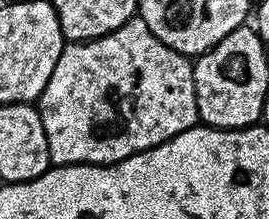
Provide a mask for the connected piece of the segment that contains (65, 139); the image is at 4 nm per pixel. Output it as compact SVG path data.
M138 16L103 38L64 45L57 68L53 68L53 76L49 76L49 84L45 84L43 95L37 100L52 163L57 166L106 166L142 150L151 150L196 125L199 109L194 71L188 55L179 54L157 40L157 36L149 32L149 24Z

